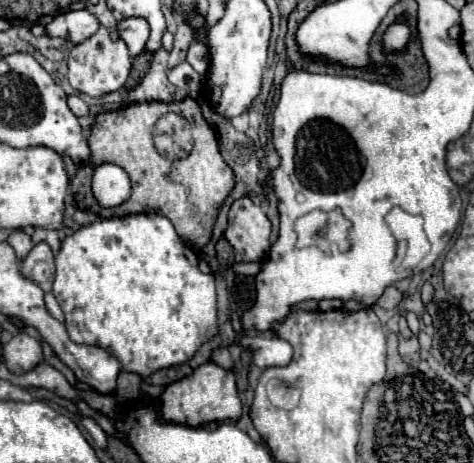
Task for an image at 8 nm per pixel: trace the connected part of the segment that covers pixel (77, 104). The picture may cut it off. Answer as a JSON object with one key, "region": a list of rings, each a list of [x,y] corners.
{"region":[[[70,95],[70,97],[68,97],[68,107],[70,107],[70,111],[72,111],[76,117],[88,115],[88,105],[86,105],[78,95]]]}

